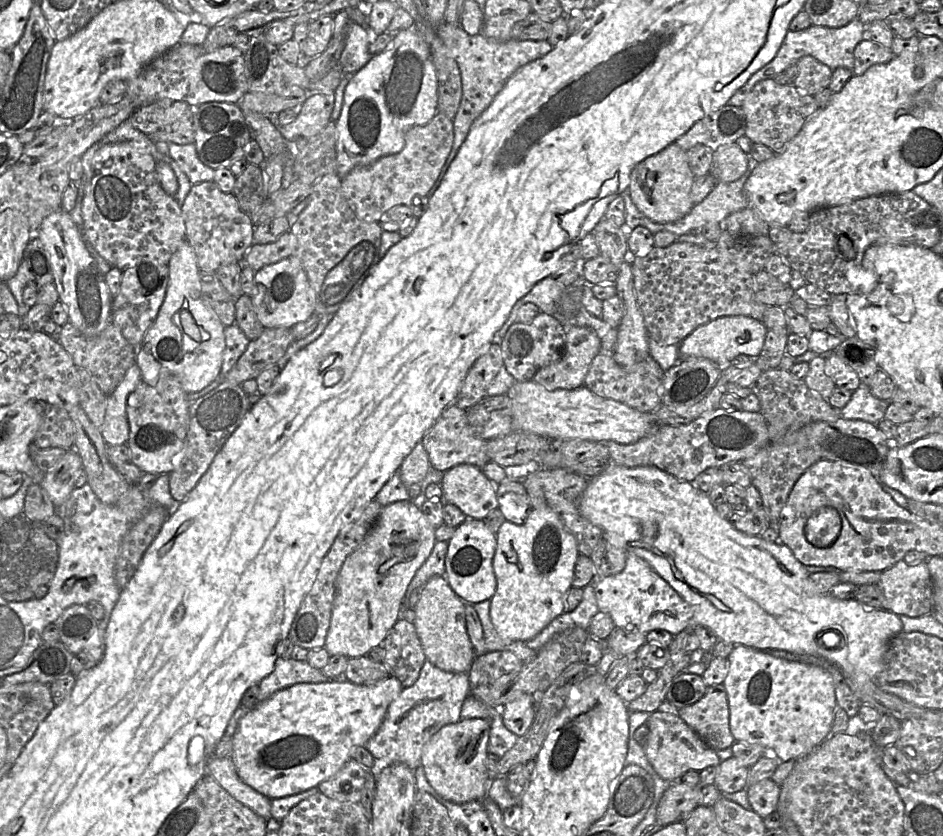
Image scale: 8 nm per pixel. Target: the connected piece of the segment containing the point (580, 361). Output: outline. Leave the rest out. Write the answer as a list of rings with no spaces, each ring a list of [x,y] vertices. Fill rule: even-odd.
[[[565,324],[565,347],[562,357],[540,368],[533,379],[547,390],[572,390],[584,385],[593,359],[601,352],[601,340],[588,327]]]

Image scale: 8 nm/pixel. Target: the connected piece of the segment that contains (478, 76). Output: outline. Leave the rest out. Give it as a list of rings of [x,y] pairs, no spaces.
[[[443,23],[437,27],[436,34],[441,38],[448,53],[458,65],[461,76],[462,96],[456,115],[452,120],[454,136],[450,153],[427,197],[432,196],[439,187],[450,164],[463,144],[472,123],[491,104],[495,96],[504,87],[506,81],[522,66],[543,57],[553,47],[547,40],[511,39],[508,41],[497,41],[484,36],[481,32],[469,35],[459,23]]]

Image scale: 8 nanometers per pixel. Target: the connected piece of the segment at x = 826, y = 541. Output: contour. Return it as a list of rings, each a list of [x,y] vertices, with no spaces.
[[[833,507],[818,509],[806,522],[804,531],[807,541],[816,548],[827,548],[837,539],[841,519]]]

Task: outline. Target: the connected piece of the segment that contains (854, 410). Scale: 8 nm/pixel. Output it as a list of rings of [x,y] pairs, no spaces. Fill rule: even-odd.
[[[861,385],[852,392],[852,397],[841,412],[841,418],[847,420],[862,420],[877,425],[884,419],[889,401],[875,397],[868,386]]]

